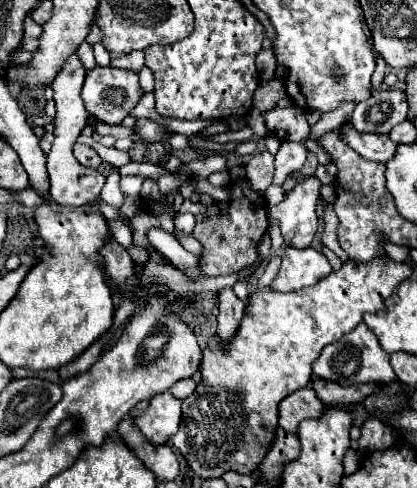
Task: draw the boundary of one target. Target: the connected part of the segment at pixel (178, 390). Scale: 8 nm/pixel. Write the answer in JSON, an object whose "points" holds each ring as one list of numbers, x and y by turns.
{"points":[[185,378,185,380,179,380,179,384,173,384,173,386,169,388,169,392,171,392,175,398,183,400,183,398,187,398,191,392,195,392,195,386,197,386,197,382,195,382,193,378]]}

